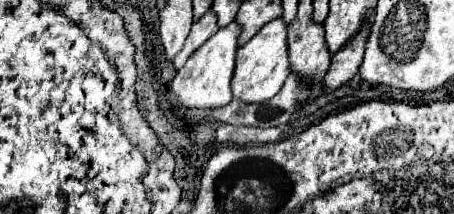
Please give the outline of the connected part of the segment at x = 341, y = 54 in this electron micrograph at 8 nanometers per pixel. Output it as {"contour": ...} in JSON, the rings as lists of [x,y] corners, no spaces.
{"contour":[[[365,22],[361,26],[361,30],[337,54],[333,54],[329,74],[325,74],[323,94],[337,90],[339,86],[347,84],[357,74],[361,60],[363,60],[363,50],[365,50],[365,42],[367,42],[369,34],[371,34],[371,24]]]}

